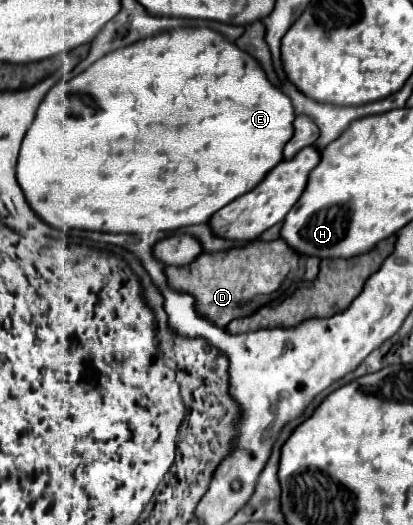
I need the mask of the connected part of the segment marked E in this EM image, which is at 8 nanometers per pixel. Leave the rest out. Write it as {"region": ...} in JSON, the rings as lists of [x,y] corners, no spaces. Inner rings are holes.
{"region":[[[176,28],[144,38],[136,44],[102,56],[88,70],[64,82],[62,86],[64,88],[58,92],[54,86],[42,100],[36,118],[22,140],[16,168],[18,184],[20,188],[24,188],[24,196],[30,208],[46,224],[58,230],[78,228],[114,234],[140,234],[144,230],[176,230],[182,226],[206,224],[214,212],[218,212],[238,196],[250,192],[278,162],[282,162],[282,148],[294,134],[294,130],[290,130],[296,118],[292,100],[280,88],[270,84],[256,58],[252,58],[248,52],[242,52],[234,42],[228,42],[220,32],[214,32],[210,28]]]}

